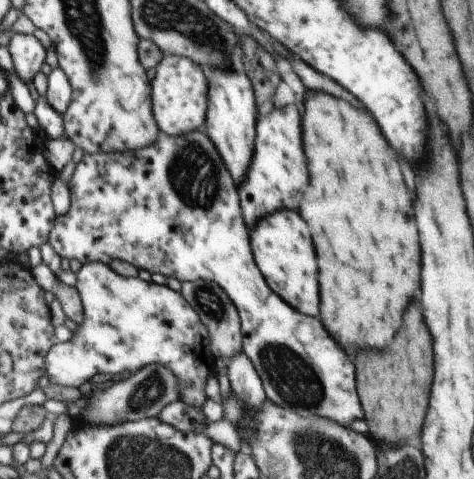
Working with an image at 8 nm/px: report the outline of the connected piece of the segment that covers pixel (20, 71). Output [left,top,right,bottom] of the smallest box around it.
[7,33,46,82]

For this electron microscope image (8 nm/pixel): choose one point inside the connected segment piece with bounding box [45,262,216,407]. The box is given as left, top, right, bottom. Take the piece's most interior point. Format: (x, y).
(128, 323)

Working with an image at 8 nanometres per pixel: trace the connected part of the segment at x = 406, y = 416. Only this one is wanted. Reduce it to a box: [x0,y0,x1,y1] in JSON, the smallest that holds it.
[356,304,434,448]

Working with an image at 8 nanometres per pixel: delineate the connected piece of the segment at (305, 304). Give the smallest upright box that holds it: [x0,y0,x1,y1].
[248,210,318,316]

